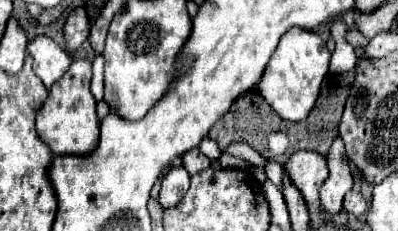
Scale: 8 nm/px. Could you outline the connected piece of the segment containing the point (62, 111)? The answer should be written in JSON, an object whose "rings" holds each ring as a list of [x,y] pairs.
{"rings":[[[86,58],[74,60],[68,72],[62,76],[62,80],[50,88],[48,100],[38,112],[36,130],[54,154],[80,156],[98,144],[100,120],[96,116],[96,100],[90,92],[90,80],[92,80],[92,62]]]}

